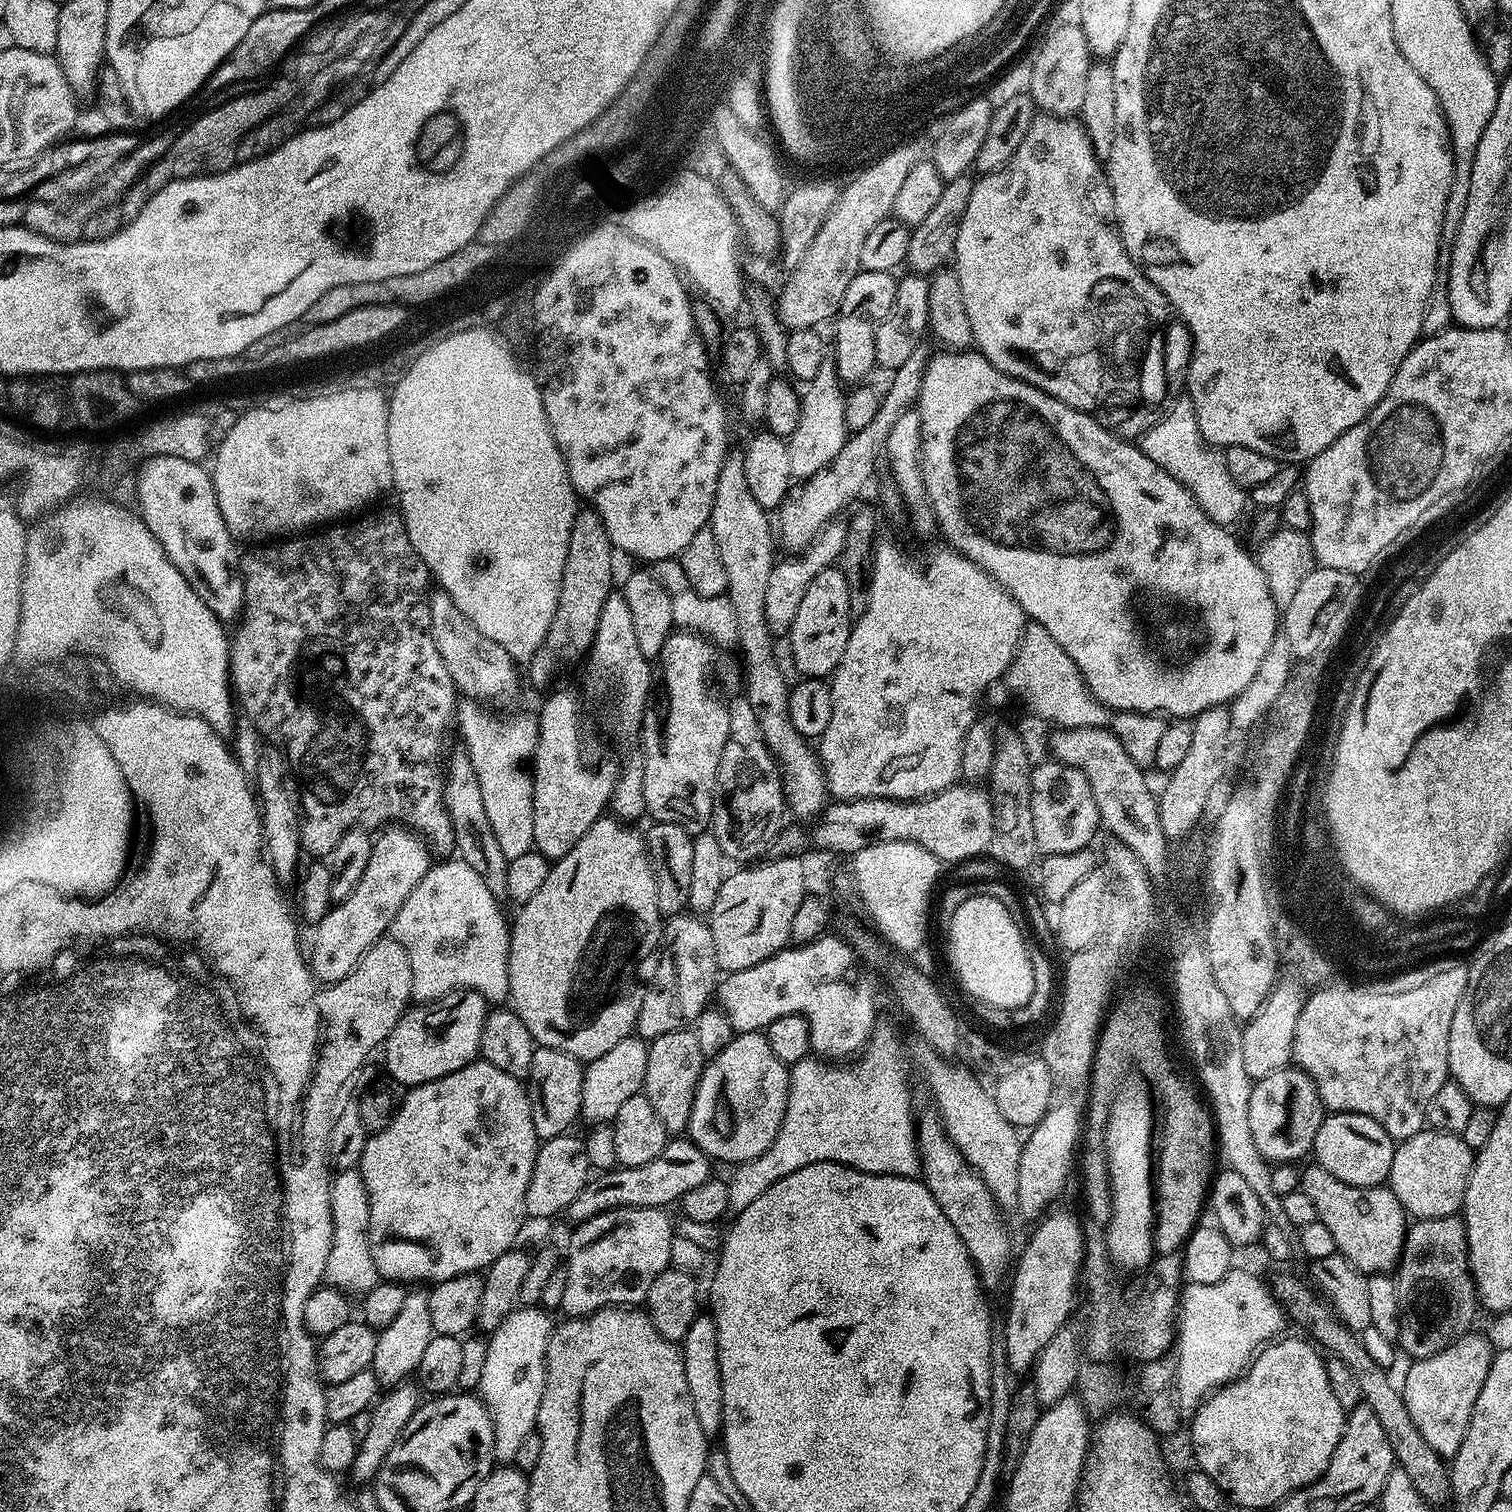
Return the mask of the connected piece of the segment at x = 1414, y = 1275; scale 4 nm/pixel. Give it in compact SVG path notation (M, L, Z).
M1459 1215L1446 1218L1416 1220L1409 1227L1404 1240L1404 1252L1398 1265L1400 1285L1400 1339L1399 1347L1412 1355L1413 1361L1425 1360L1450 1346L1459 1336L1465 1335L1476 1316L1478 1297L1472 1281L1472 1269L1468 1266L1468 1231Z

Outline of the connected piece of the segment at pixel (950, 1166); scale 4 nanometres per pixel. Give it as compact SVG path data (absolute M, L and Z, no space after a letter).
M931 1111L924 1112L921 1116L919 1113L916 1120L916 1147L920 1149L923 1182L930 1190L930 1194L934 1194L934 1202L942 1206L942 1214L950 1218L950 1226L958 1230L958 1238L962 1238L976 1266L981 1285L991 1290L998 1287L1003 1280L1005 1283L1014 1260L1012 1240L1008 1237L1007 1226L1004 1225L1005 1213L996 1203L992 1191L985 1186L984 1179L969 1166L958 1146L954 1146L954 1142L948 1137L939 1111Z

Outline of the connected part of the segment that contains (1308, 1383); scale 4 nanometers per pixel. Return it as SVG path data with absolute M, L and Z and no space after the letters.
M1277 1338L1261 1348L1243 1374L1237 1376L1232 1383L1217 1388L1190 1416L1195 1467L1214 1478L1225 1497L1231 1503L1233 1500L1240 1508L1271 1510L1291 1492L1312 1484L1324 1474L1334 1454L1334 1446L1338 1446L1342 1438L1346 1410L1338 1406L1334 1390L1330 1390L1325 1359L1317 1345L1307 1339L1284 1339Z

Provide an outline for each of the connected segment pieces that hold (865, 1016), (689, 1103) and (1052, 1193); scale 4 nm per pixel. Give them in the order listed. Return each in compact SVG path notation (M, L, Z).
M823 934L808 944L784 948L778 954L750 966L746 970L729 972L718 984L718 1007L730 1018L733 1033L767 1030L774 1018L786 1018L786 1014L798 1014L806 1018L810 1026L812 1052L829 1062L844 1062L857 1052L867 1049L868 1041L878 1027L876 1021L876 996L872 984L864 973L861 957L847 939L839 940L831 934Z
M687 1028L662 1034L649 1043L642 1095L648 1099L650 1106L654 1106L654 1114L658 1114L658 1122L662 1122L665 1133L680 1134L687 1129L690 1110L694 1106L694 1094L705 1063L706 1057L702 1054L702 1046L698 1046L695 1031Z
M1060 1100L1060 1104L1052 1104L1052 1112L1046 1114L1027 1133L1020 1149L1018 1158L1018 1198L1015 1207L1031 1222L1039 1221L1040 1217L1049 1211L1052 1199L1059 1194L1064 1183L1068 1180L1068 1171L1073 1171L1074 1157L1078 1152L1078 1145L1082 1140L1082 1130L1076 1126L1076 1104L1072 1100Z

